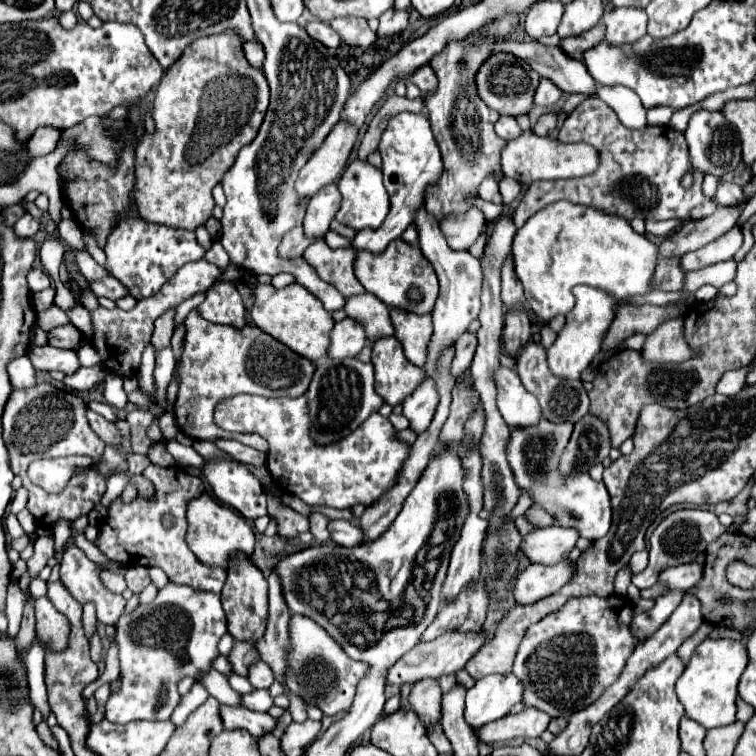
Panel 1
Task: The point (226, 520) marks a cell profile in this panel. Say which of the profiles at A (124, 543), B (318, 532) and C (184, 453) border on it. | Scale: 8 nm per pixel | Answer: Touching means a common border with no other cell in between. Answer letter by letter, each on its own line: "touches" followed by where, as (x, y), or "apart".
A: touches (187, 542)
B: apart
C: apart

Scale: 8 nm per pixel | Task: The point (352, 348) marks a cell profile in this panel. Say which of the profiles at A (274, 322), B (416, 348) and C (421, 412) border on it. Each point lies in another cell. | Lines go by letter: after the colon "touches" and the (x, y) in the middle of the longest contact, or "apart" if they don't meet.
A: touches (330, 338)
B: apart
C: apart

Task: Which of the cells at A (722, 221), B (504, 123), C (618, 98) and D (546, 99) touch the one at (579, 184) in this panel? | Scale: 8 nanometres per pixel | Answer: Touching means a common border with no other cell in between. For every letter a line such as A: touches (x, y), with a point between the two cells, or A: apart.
A: touches (703, 217)
B: apart
C: touches (617, 115)
D: apart

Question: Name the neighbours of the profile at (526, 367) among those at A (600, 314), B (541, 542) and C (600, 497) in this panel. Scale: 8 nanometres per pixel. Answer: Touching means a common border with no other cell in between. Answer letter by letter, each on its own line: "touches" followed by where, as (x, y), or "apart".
A: touches (554, 373)
B: apart
C: touches (557, 422)

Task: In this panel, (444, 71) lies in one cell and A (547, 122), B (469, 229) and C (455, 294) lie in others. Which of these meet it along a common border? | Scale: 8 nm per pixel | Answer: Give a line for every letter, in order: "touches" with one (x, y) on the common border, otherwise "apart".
A: apart
B: touches (453, 213)
C: touches (430, 214)

